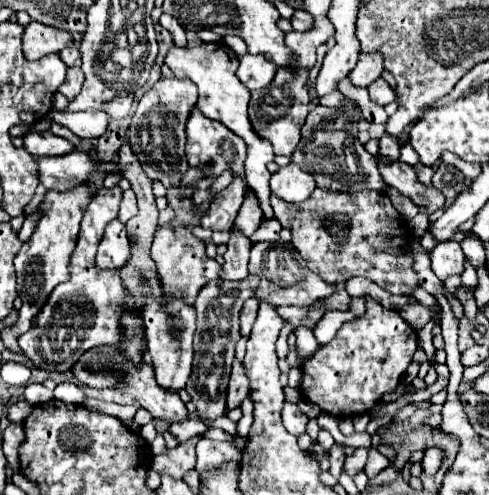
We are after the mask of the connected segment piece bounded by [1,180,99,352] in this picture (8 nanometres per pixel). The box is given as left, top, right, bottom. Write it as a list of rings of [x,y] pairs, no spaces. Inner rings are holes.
[[[87,180],[87,182],[81,182],[81,184],[77,184],[65,192],[57,192],[57,190],[45,192],[45,196],[37,208],[39,210],[37,228],[35,228],[33,236],[21,246],[19,254],[15,256],[17,290],[19,290],[19,296],[23,300],[23,306],[19,308],[19,320],[11,328],[1,330],[1,338],[9,350],[19,352],[17,336],[21,336],[23,332],[27,332],[31,328],[31,320],[35,318],[35,312],[39,312],[39,308],[43,306],[43,300],[47,300],[51,290],[69,278],[67,266],[69,266],[69,256],[75,248],[79,222],[83,218],[85,206],[95,198],[97,190],[99,188],[95,188]]]

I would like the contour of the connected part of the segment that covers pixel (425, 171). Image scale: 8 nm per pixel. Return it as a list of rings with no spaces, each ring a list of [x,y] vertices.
[[[415,164],[413,168],[415,168],[415,172],[417,172],[417,180],[419,180],[421,184],[425,184],[425,186],[431,186],[433,170],[431,170],[429,166],[425,166],[425,164]]]

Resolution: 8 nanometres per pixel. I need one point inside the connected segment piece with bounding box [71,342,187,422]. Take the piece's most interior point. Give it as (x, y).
(103, 367)

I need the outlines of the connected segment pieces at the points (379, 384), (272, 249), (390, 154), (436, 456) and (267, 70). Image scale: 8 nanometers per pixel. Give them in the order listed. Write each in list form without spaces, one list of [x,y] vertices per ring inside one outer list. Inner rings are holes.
[[[363,296],[363,298],[367,308],[365,314],[357,316],[351,322],[345,322],[331,342],[319,346],[319,350],[303,362],[303,382],[301,382],[303,400],[317,404],[323,412],[331,416],[359,416],[375,408],[381,396],[385,392],[395,390],[395,386],[401,382],[407,366],[411,364],[413,352],[417,348],[417,332],[401,318],[397,310],[383,308],[371,296]]]
[[[275,240],[275,242],[257,242],[251,248],[251,260],[249,260],[249,272],[259,274],[261,284],[255,292],[255,298],[259,301],[267,300],[274,306],[311,306],[313,302],[321,298],[329,298],[337,292],[337,284],[327,284],[317,274],[313,274],[307,264],[303,264],[303,258],[289,242]]]
[[[384,133],[379,140],[379,154],[377,156],[387,156],[389,160],[396,160],[399,158],[400,145],[397,139],[388,133]]]
[[[437,448],[425,450],[425,458],[421,464],[423,464],[423,474],[433,476],[441,464],[441,450],[437,450]]]
[[[245,54],[239,58],[239,68],[235,74],[247,90],[255,90],[271,84],[275,72],[275,62],[271,62],[265,54]]]

